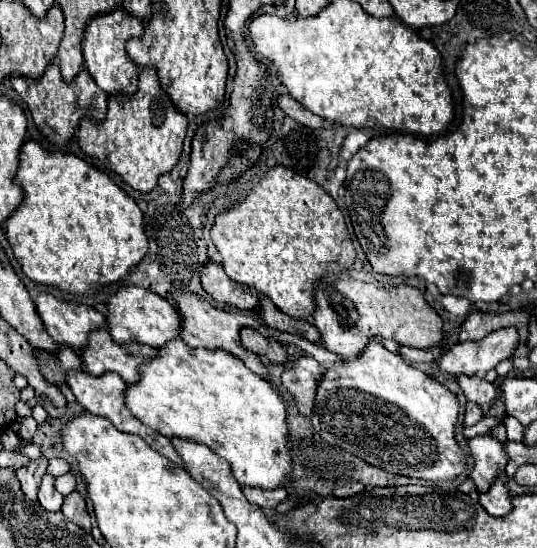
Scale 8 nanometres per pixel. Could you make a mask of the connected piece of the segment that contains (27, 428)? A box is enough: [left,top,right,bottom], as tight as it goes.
[20,417,38,443]

